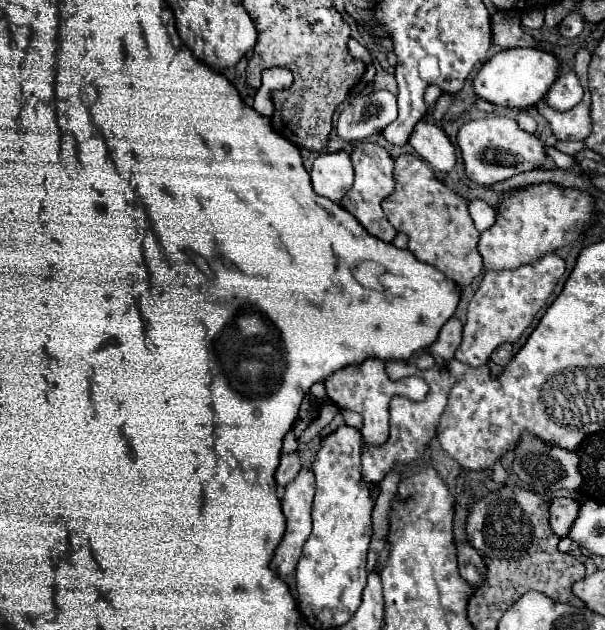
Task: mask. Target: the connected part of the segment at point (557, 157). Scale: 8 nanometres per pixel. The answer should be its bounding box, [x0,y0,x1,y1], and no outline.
[546,147,572,169]

